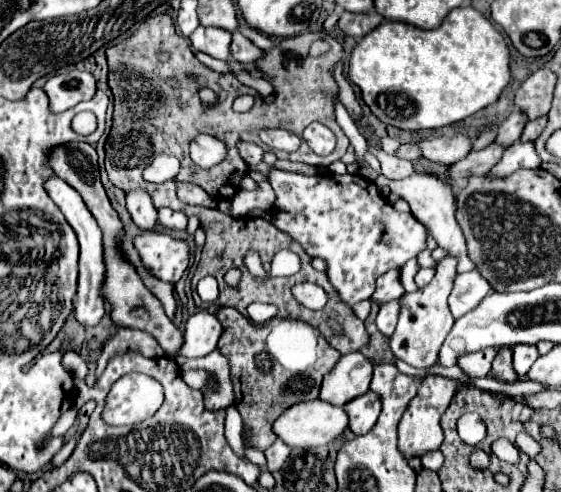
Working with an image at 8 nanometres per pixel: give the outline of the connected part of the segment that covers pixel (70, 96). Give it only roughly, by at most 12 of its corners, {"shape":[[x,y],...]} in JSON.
{"shape":[[87,71],[55,75],[45,83],[51,113],[95,95]]}

